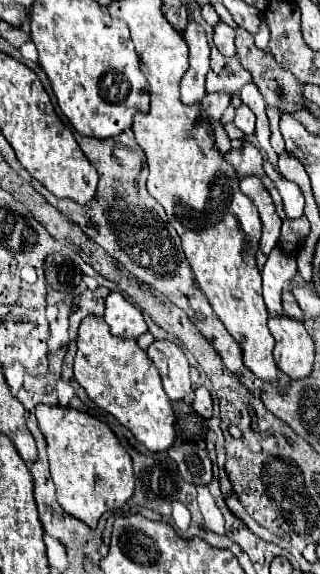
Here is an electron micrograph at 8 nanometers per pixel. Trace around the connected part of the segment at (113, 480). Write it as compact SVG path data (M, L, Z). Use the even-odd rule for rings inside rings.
M39 404L35 414L39 428L47 440L51 478L55 482L61 508L91 528L97 528L99 518L107 510L123 508L135 492L129 454L119 444L111 428L87 412Z

